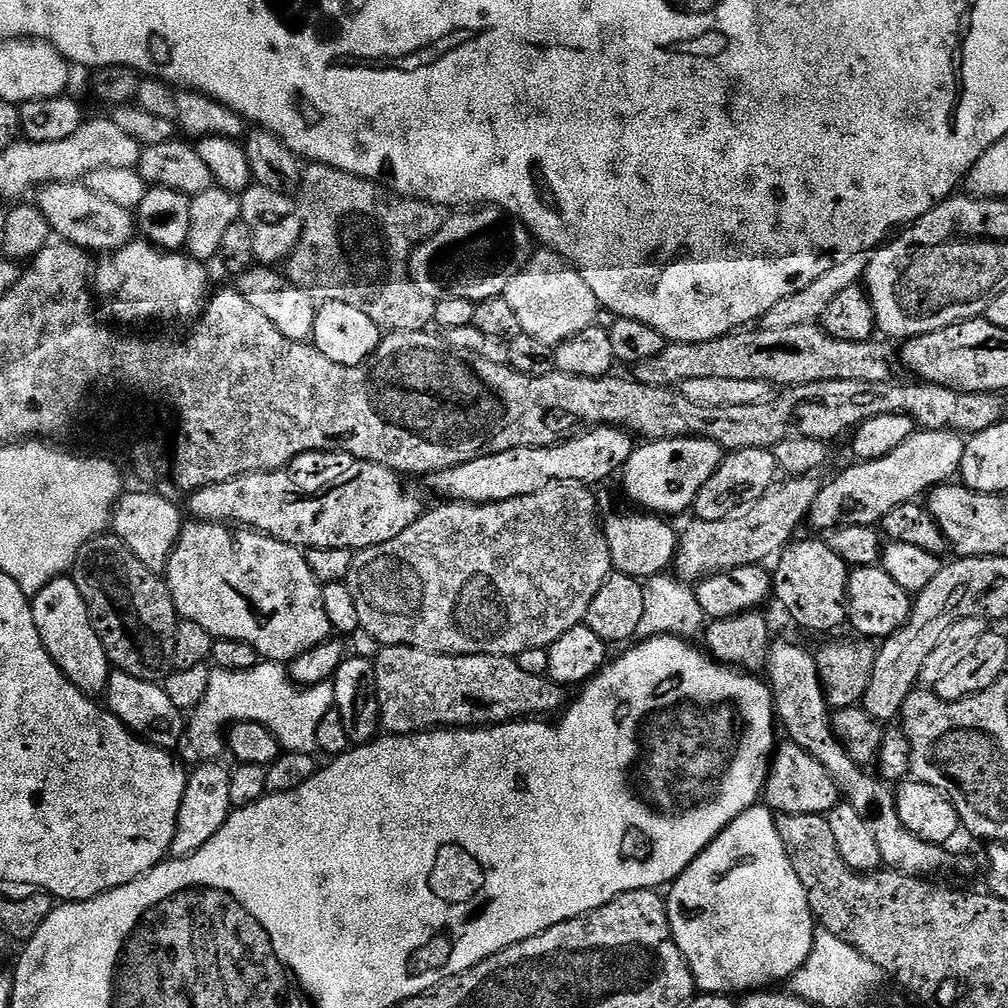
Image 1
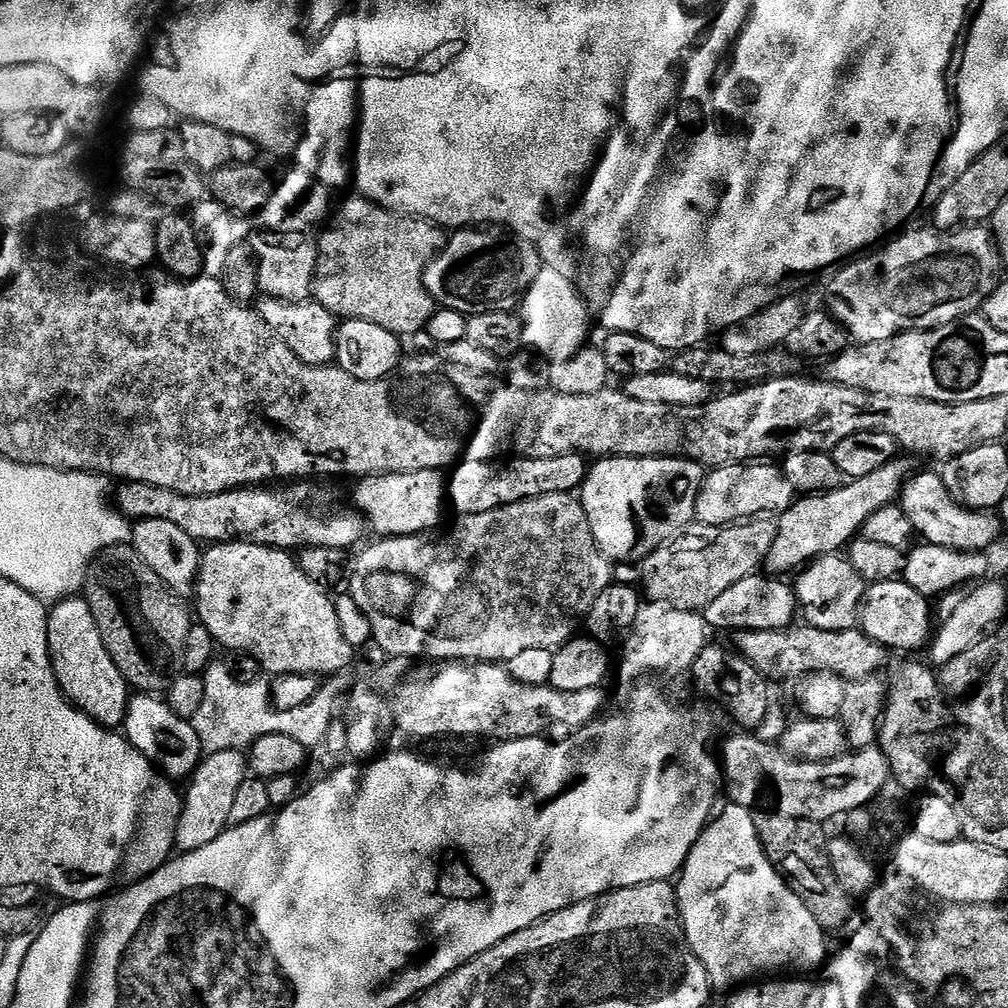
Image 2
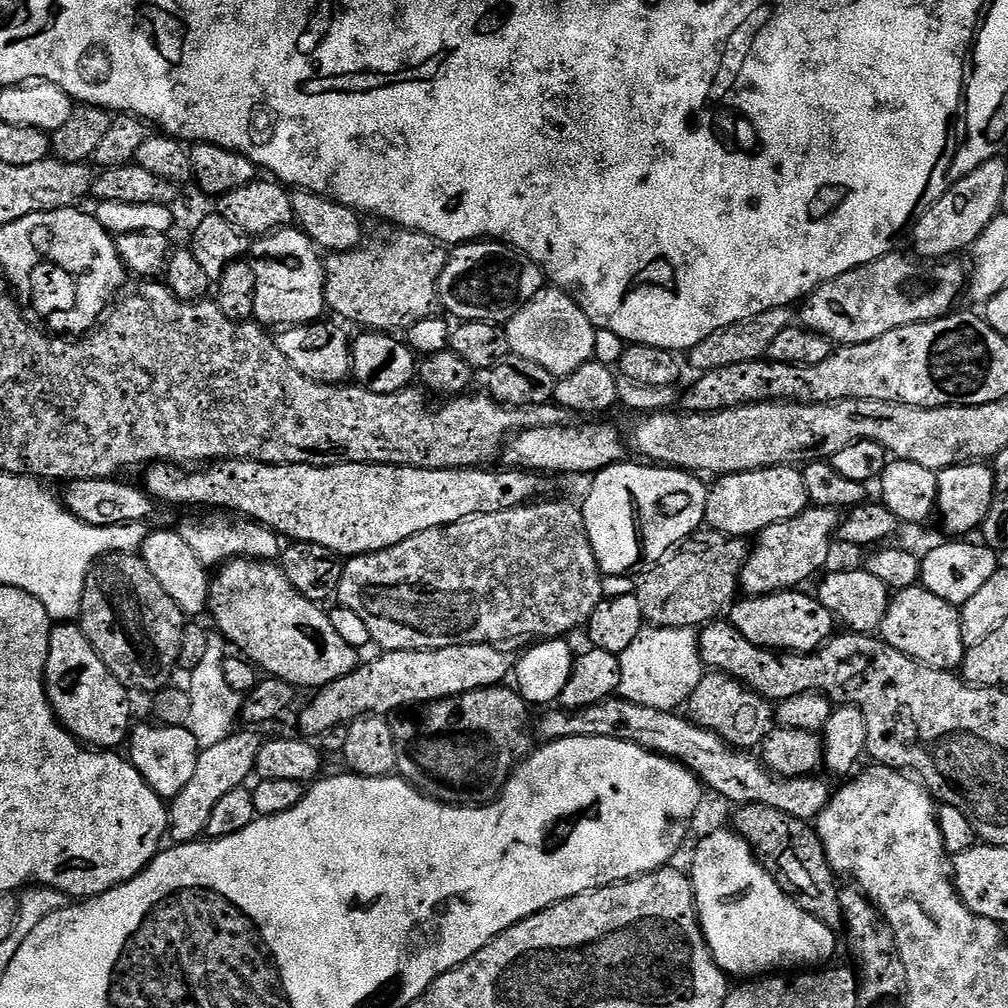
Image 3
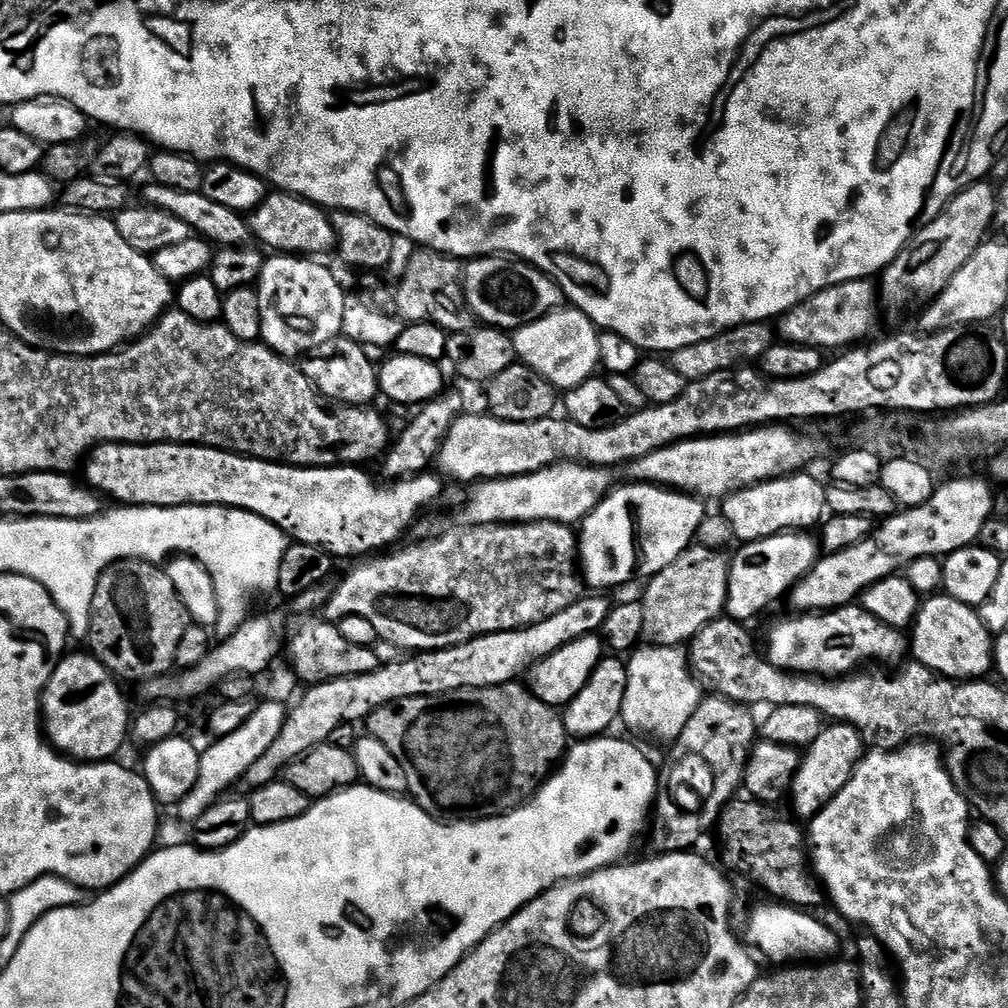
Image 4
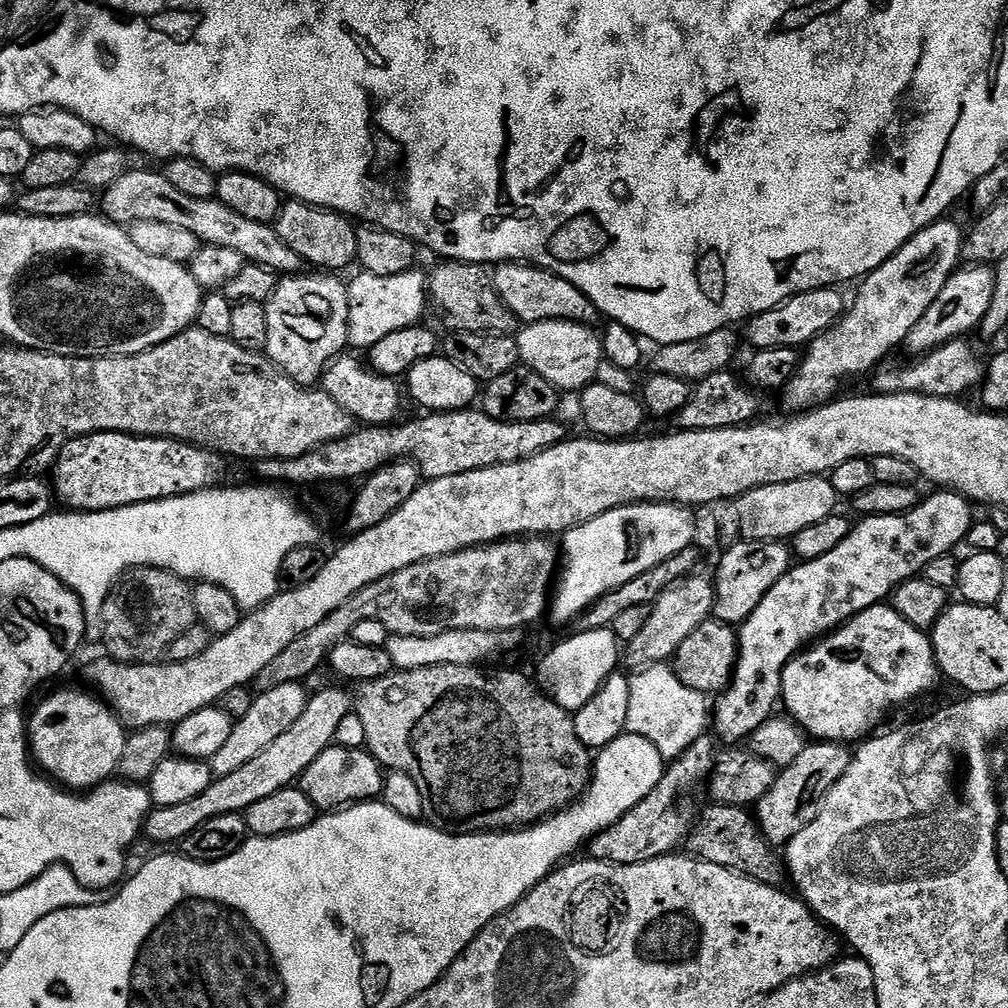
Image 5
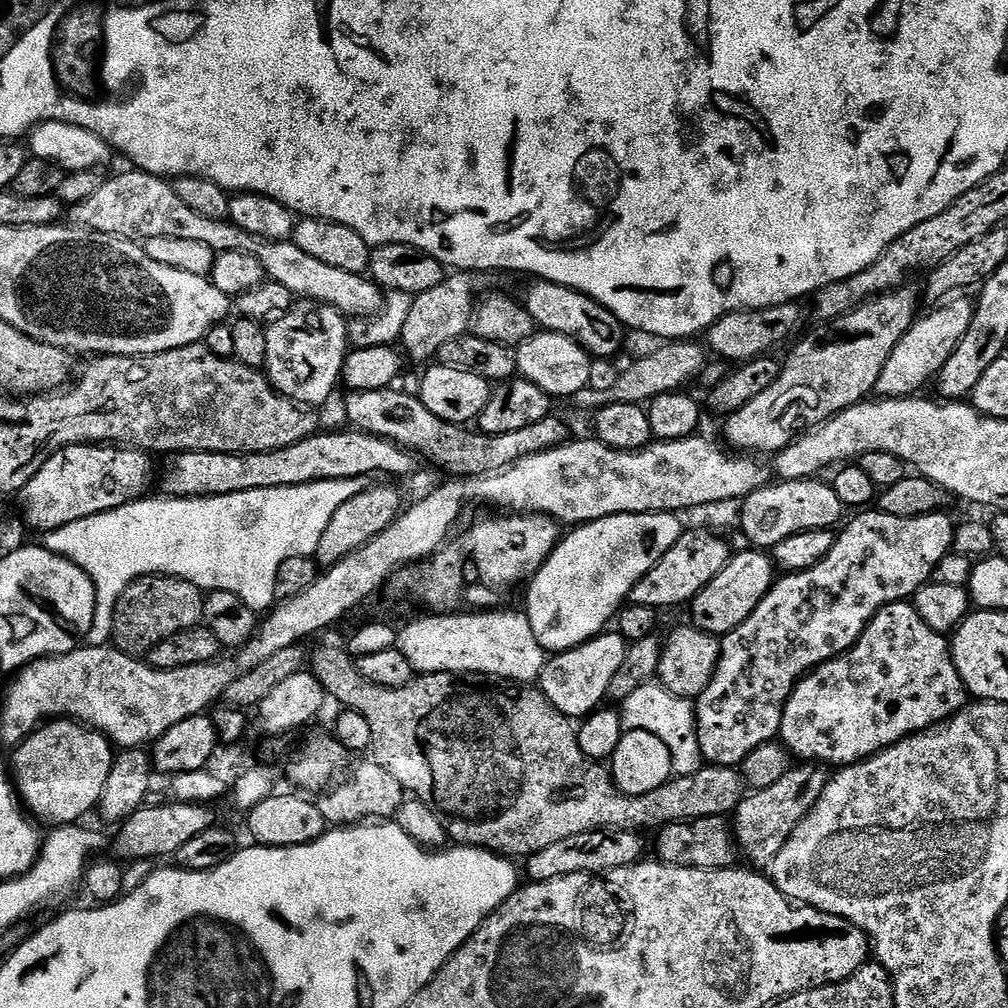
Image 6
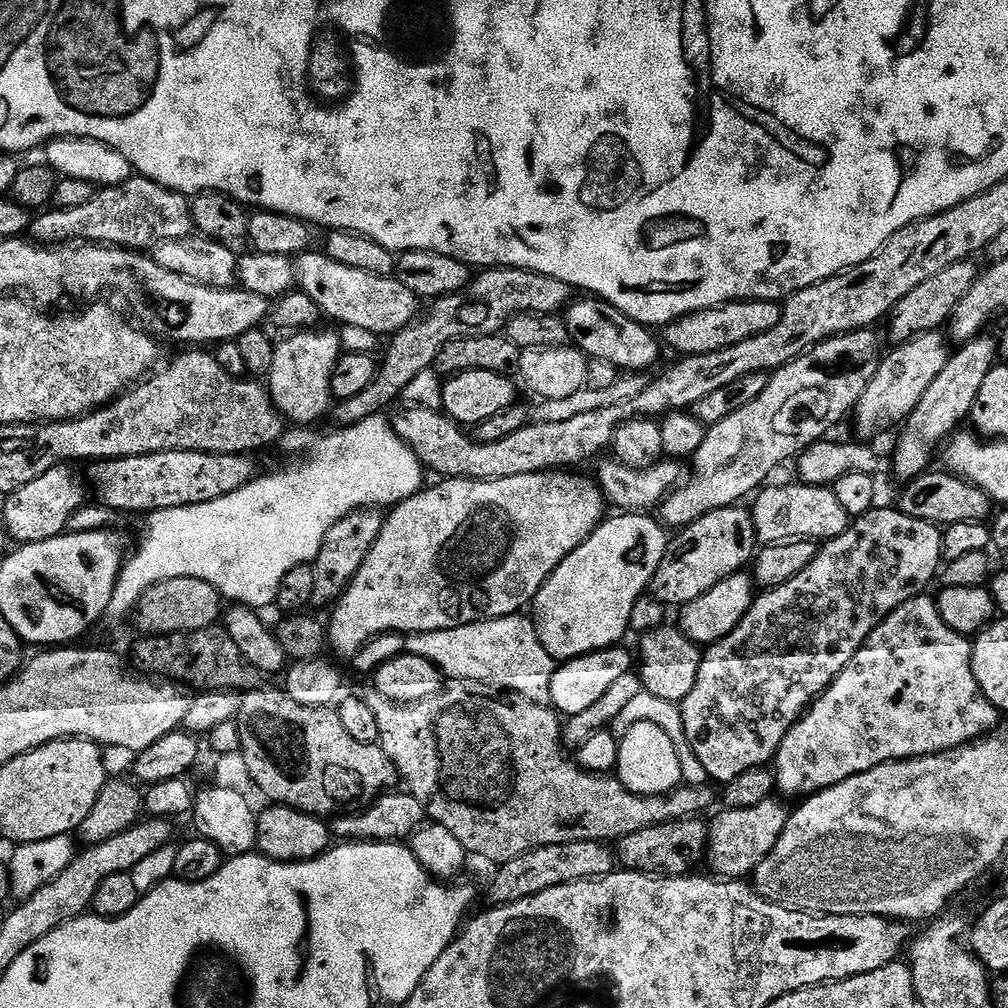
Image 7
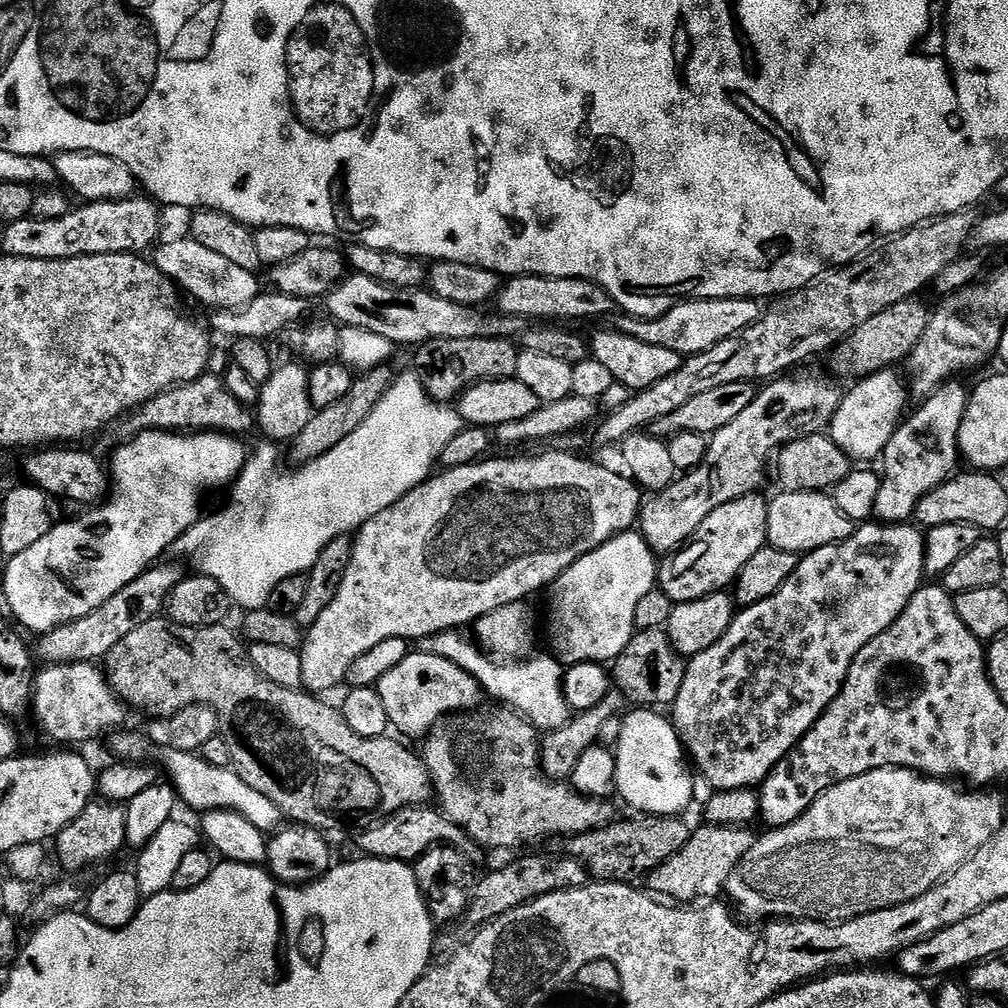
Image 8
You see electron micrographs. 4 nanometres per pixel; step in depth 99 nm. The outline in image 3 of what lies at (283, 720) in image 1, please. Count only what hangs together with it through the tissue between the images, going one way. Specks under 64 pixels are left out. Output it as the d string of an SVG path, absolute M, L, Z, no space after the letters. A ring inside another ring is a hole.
M218 630L211 631L205 657L189 673L190 709L184 726L194 734L201 749L216 746L218 742L222 742L230 736L235 731L234 724L236 720L239 721L243 711L243 693L234 690L227 682L226 674L223 673L223 665L229 652L230 645L223 634Z

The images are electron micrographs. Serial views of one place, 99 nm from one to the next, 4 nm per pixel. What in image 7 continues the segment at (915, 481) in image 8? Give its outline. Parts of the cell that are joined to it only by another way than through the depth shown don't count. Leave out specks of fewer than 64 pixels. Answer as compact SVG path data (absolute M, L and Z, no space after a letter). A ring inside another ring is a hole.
M981 334L975 340L959 345L949 355L948 361L939 371L934 382L927 387L922 400L913 412L903 421L900 437L896 440L896 449L890 455L890 468L900 482L907 482L923 476L933 467L932 459L937 459L942 445L961 427L960 424L972 415L974 402L978 402L978 390L986 382L986 374L997 367L996 340L989 334Z

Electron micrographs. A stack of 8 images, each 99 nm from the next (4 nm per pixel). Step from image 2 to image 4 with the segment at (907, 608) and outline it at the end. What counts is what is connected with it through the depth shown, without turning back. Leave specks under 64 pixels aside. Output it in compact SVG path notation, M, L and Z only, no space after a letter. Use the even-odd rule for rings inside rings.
M932 594L921 603L920 613L910 628L910 652L915 663L926 666L950 680L978 680L987 677L994 668L994 636L982 622L979 611L947 594Z

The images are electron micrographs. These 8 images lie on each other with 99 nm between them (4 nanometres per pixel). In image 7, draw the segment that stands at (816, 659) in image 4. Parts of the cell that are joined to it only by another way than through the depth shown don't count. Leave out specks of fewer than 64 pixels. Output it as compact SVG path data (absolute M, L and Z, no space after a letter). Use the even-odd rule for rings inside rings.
M921 594L910 598L910 602L898 606L898 610L894 610L889 614L868 635L866 642L858 650L858 654L854 654L854 658L850 658L846 670L842 670L842 674L838 674L838 678L834 678L832 685L822 695L817 696L813 700L808 711L800 717L797 724L790 726L786 738L782 738L782 746L778 746L776 751L776 759L774 761L776 792L781 797L800 796L799 798L807 798L814 796L830 786L838 786L838 782L846 782L846 778L854 778L858 774L866 774L866 770L874 770L883 764L893 764L896 760L917 760L919 756L933 756L939 752L949 752L963 744L971 744L973 740L979 740L980 737L987 736L990 732L995 732L1001 720L1002 713L1000 709L994 707L985 698L978 686L978 682L974 678L974 670L972 669L972 640L969 637L958 634L954 630L950 630L942 622L942 618L938 614L935 599L931 595Z

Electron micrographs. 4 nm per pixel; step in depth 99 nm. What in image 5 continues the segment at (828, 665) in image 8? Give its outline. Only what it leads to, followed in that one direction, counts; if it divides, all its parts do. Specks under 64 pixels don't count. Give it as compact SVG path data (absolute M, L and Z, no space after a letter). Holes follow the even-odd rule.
M936 490L933 496L928 496L919 501L916 507L911 508L909 512L902 514L890 514L889 516L864 516L849 532L846 539L838 542L838 546L834 546L834 550L830 550L830 554L822 554L822 558L814 558L813 560L806 560L797 563L795 566L788 569L788 572L778 582L774 582L774 586L766 594L766 598L762 598L762 602L758 602L758 606L754 610L754 614L750 614L750 618L746 618L744 623L738 628L738 651L736 653L736 671L732 673L732 681L728 683L728 687L723 692L719 693L717 704L714 704L714 726L716 722L715 735L721 741L725 740L725 745L736 746L739 740L747 741L754 734L754 730L758 730L758 726L762 726L771 718L777 711L778 705L781 703L782 697L780 691L782 690L782 670L788 663L791 662L795 656L799 656L801 652L805 651L813 642L825 637L829 632L835 632L841 624L845 624L850 618L854 618L862 610L872 608L875 604L885 603L891 597L892 593L896 591L898 586L902 586L902 582L907 580L917 579L923 573L926 566L930 566L930 562L934 562L934 558L942 558L949 555L961 543L965 543L968 532L971 531L974 517L972 517L973 505L970 503L968 497L960 495L959 492L951 490Z

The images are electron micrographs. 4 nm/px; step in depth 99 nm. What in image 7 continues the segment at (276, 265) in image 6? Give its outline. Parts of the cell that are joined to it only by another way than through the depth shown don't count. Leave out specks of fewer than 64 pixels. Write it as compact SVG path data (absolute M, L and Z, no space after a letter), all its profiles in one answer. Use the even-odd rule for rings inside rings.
M136 174L113 188L97 191L90 202L74 210L44 210L33 219L30 236L35 243L55 246L69 242L111 244L113 248L151 250L162 242L193 235L192 209L181 193L172 192L153 180ZM309 250L301 252L295 257L294 267L296 270L296 282L299 291L304 292L320 307L321 313L332 320L337 320L340 326L358 326L362 330L370 330L378 338L391 338L416 319L421 311L421 301L402 282L398 282L392 276L379 276L370 274L366 270L354 270L350 266L341 266L334 262L334 258L325 256L323 251Z

